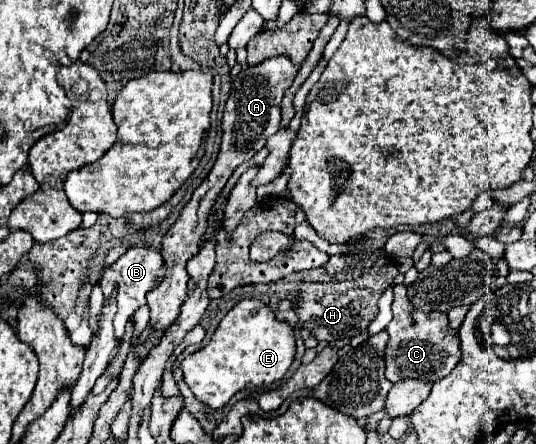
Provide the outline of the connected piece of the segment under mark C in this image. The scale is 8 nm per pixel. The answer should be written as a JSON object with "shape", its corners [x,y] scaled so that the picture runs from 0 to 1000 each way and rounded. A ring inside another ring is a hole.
{"shape":[[[737,640],[737,676],[733,676],[733,721],[722,734],[726,770],[718,788],[718,847],[729,860],[744,860],[748,851],[830,851],[845,824],[856,815],[856,779],[853,748],[838,739],[834,707],[815,703],[785,703],[771,698],[759,676],[759,644]]]}

